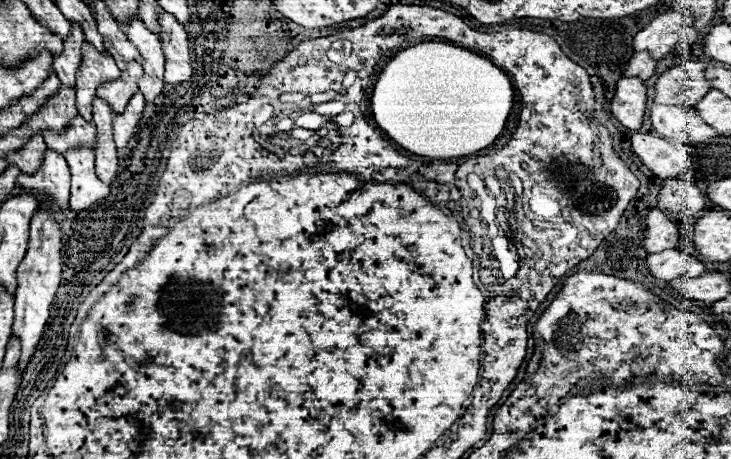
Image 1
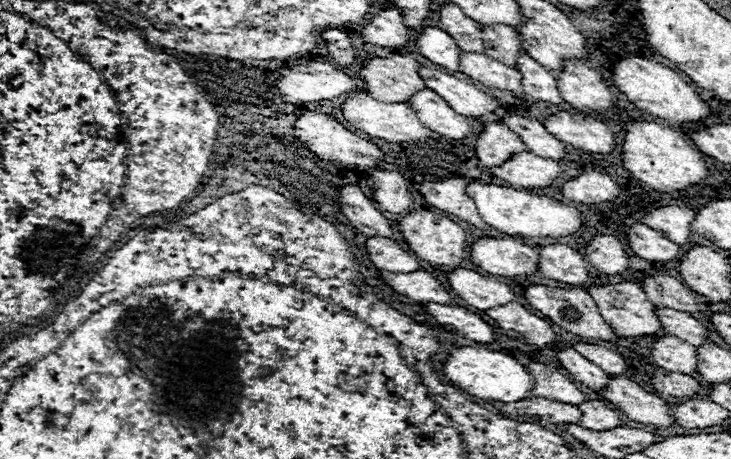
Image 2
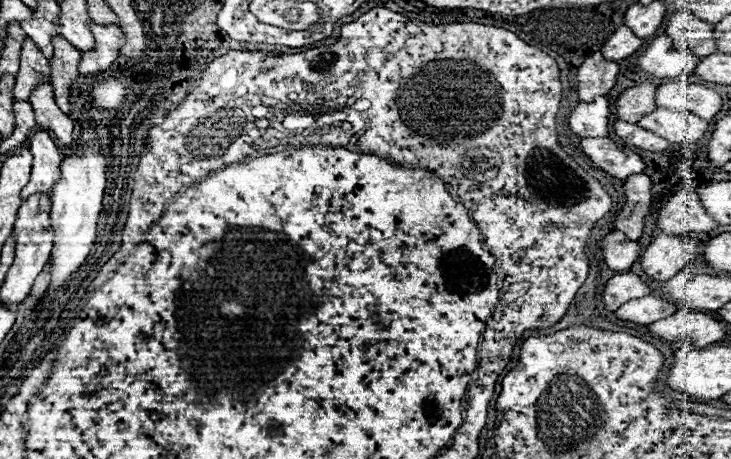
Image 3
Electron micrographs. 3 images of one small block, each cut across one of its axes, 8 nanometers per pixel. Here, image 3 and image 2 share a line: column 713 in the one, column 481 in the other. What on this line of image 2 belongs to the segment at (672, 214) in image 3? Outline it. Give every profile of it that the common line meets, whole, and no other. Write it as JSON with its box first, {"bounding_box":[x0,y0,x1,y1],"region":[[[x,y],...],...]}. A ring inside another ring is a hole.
{"bounding_box":[418,178,488,228],"region":[[[450,178],[442,182],[422,182],[418,192],[430,206],[454,214],[476,228],[488,228],[480,218],[474,200],[466,194],[466,186],[468,184],[464,178]]]}

